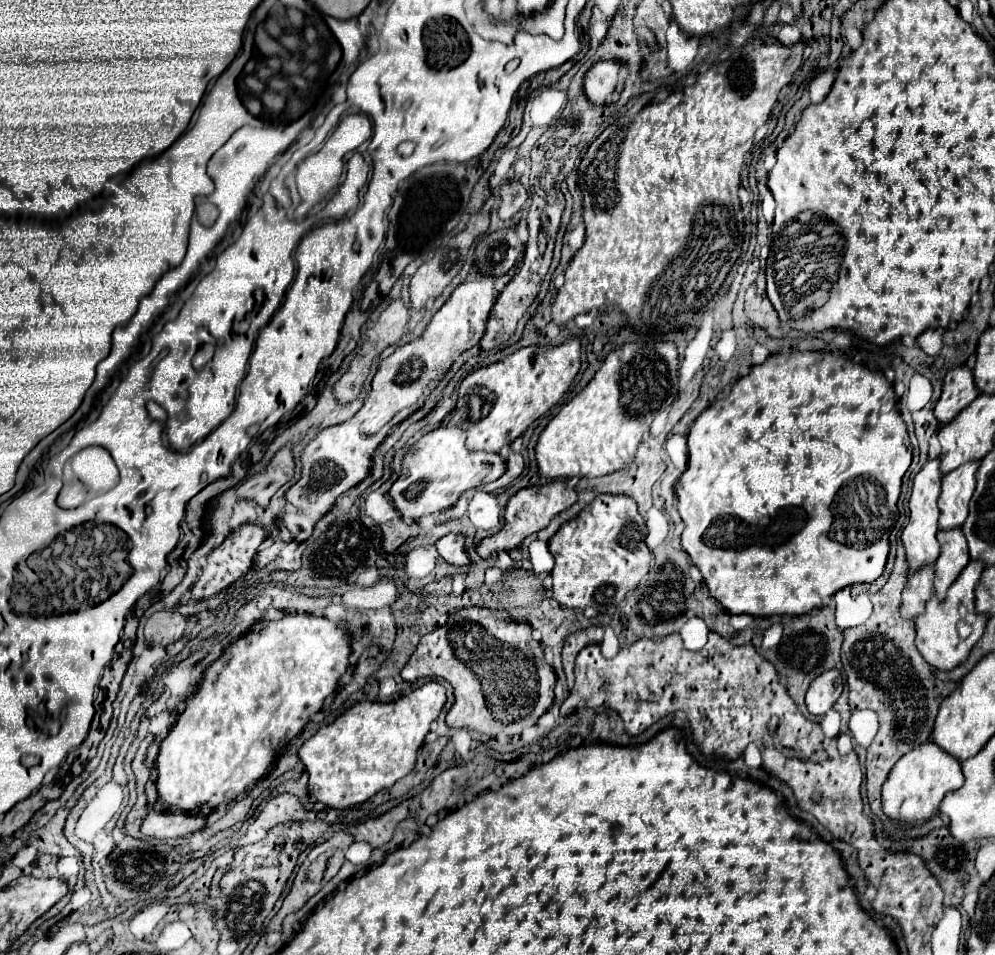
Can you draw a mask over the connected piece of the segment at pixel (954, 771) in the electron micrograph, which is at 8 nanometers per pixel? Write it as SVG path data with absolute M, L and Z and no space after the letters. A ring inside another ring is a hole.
M927 740L925 744L919 744L907 752L907 756L901 756L889 772L889 778L883 784L883 810L891 818L897 818L905 824L925 822L939 810L945 794L957 790L963 782L965 776L961 772L961 762L947 754L939 744Z

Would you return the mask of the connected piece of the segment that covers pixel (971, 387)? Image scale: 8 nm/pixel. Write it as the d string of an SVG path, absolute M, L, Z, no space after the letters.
M955 366L949 368L943 378L943 394L935 406L935 418L939 424L951 422L957 412L969 406L979 396L979 388L973 380L969 366Z

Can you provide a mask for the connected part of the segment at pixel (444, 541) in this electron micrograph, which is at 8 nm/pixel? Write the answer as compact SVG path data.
M447 534L435 542L437 554L453 564L453 566L469 566L469 558L465 554L465 538L461 534Z

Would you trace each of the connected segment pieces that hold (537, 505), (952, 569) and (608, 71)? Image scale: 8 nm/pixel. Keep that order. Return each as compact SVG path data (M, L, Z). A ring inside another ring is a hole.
M561 480L543 484L543 486L529 486L529 488L519 490L515 496L509 498L509 502L505 506L505 526L497 534L483 538L477 544L477 554L481 558L489 558L489 556L497 556L499 552L509 552L509 550L517 548L527 536L531 536L531 534L539 532L541 528L545 528L555 514L567 510L575 500L577 500L575 488L569 488Z
M961 528L939 530L937 540L941 544L941 554L935 562L935 592L943 600L947 588L953 584L953 580L961 574L961 570L967 566L971 558Z
M601 60L603 64L593 64L583 76L583 92L591 104L607 104L607 98L615 92L619 84L621 64L615 60Z

